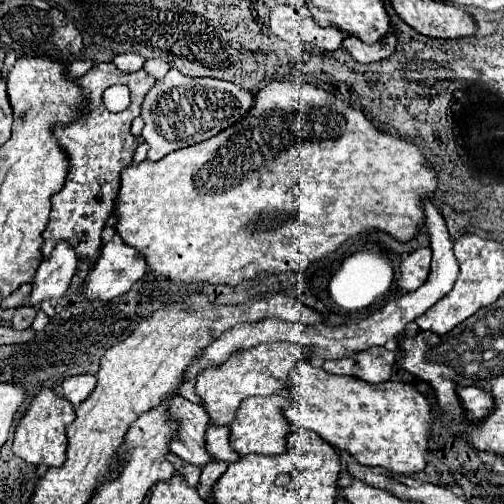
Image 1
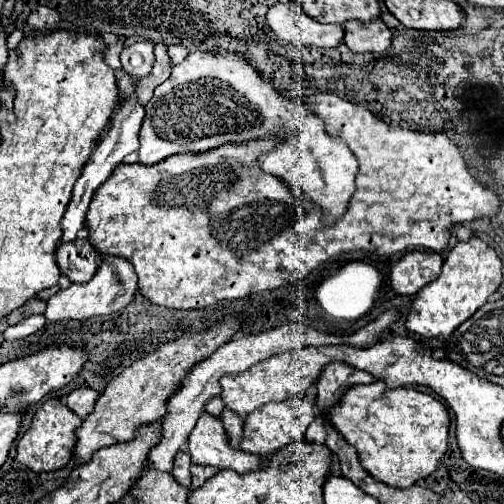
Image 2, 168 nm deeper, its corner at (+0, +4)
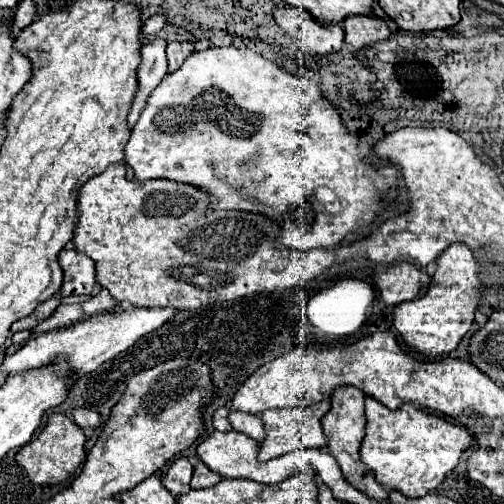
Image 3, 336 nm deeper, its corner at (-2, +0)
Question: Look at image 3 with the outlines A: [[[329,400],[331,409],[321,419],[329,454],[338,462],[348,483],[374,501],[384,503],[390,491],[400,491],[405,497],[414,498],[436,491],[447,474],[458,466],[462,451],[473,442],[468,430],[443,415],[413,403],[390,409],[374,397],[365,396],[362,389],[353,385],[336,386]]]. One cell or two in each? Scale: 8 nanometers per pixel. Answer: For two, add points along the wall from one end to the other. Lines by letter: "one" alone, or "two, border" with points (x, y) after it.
A: two, border (365, 396), (365, 425), (359, 444), (359, 457), (370, 469), (373, 477), (388, 492)

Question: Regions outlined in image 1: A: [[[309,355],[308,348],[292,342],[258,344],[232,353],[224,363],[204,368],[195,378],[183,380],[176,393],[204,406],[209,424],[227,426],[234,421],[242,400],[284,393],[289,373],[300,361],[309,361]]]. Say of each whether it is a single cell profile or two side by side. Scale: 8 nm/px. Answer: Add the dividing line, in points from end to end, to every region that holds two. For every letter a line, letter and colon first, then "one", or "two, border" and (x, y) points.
A: two, border (195, 378), (194, 391), (201, 403)

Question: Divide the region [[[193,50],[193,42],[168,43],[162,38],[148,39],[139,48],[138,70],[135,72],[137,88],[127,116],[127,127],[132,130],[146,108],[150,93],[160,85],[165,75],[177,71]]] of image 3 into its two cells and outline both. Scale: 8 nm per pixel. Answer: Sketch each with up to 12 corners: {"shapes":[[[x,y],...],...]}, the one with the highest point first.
{"shapes":[[[167,41],[139,48],[137,88],[127,116],[132,130],[150,93],[167,75]],[[167,42],[167,74],[177,71],[193,42]]]}

